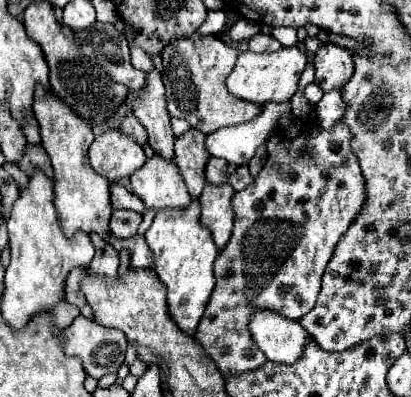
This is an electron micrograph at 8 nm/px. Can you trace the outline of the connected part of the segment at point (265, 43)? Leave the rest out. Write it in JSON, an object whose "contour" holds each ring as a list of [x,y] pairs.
{"contour":[[[257,33],[255,37],[249,39],[249,51],[255,53],[265,53],[265,51],[277,51],[283,45],[273,37],[273,35],[265,35],[265,33]]]}

